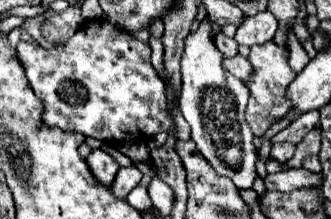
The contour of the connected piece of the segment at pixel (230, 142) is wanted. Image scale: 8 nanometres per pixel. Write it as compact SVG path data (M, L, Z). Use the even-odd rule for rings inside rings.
M208 20L200 22L198 30L186 38L186 50L182 56L182 90L180 90L180 112L192 128L192 140L198 152L208 160L208 164L220 176L228 176L238 190L252 188L256 180L256 148L252 144L252 130L244 120L244 110L248 104L248 88L238 78L230 76L222 68L222 54L212 42L212 28ZM214 90L226 90L228 106L210 106L204 112L206 94Z

